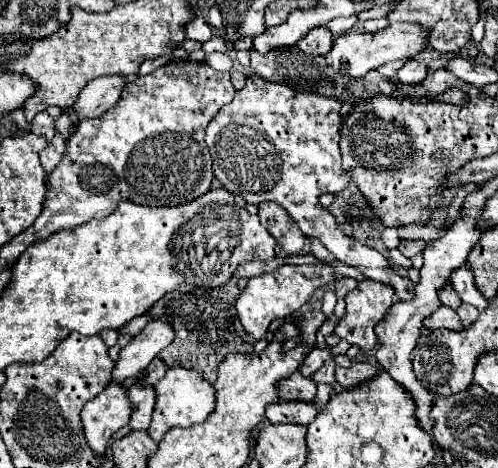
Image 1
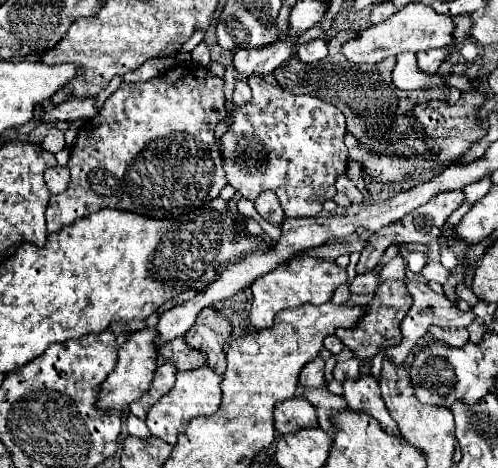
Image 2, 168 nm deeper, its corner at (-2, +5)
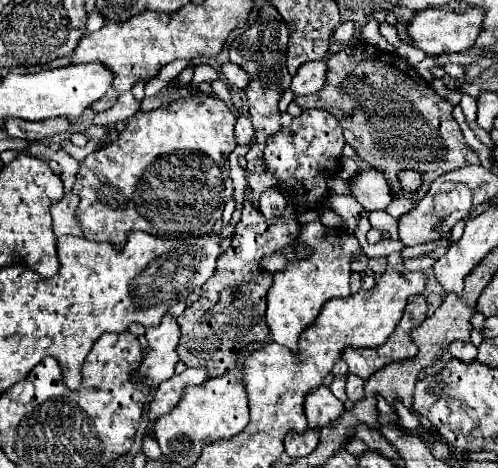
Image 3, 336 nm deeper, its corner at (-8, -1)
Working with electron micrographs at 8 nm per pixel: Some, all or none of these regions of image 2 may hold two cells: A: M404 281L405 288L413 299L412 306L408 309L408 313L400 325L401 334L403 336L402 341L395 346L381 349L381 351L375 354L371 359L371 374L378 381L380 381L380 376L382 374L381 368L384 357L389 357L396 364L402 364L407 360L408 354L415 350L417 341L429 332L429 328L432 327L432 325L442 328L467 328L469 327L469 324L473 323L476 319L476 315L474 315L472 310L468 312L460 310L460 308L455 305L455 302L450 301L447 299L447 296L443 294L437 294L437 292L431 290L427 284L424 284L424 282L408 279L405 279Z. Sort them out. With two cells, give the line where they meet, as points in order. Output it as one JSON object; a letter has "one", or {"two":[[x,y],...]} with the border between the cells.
{"A":"one"}

